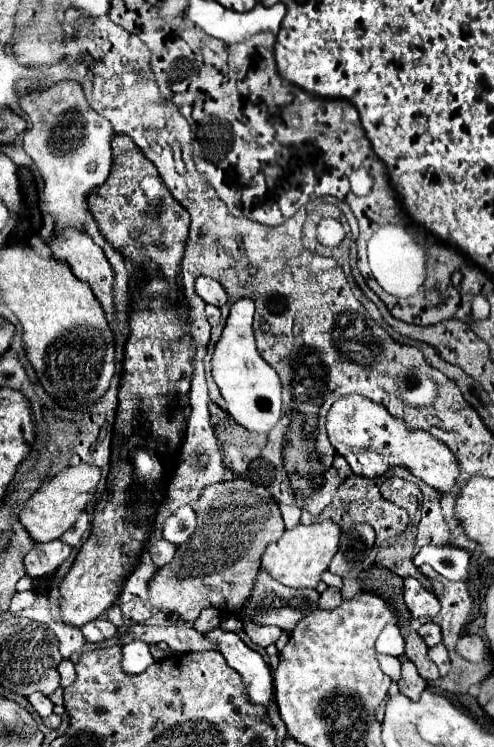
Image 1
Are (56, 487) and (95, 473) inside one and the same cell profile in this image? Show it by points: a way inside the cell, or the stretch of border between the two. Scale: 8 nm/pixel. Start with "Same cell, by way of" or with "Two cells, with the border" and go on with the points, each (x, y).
Same cell, by way of (75, 477)

